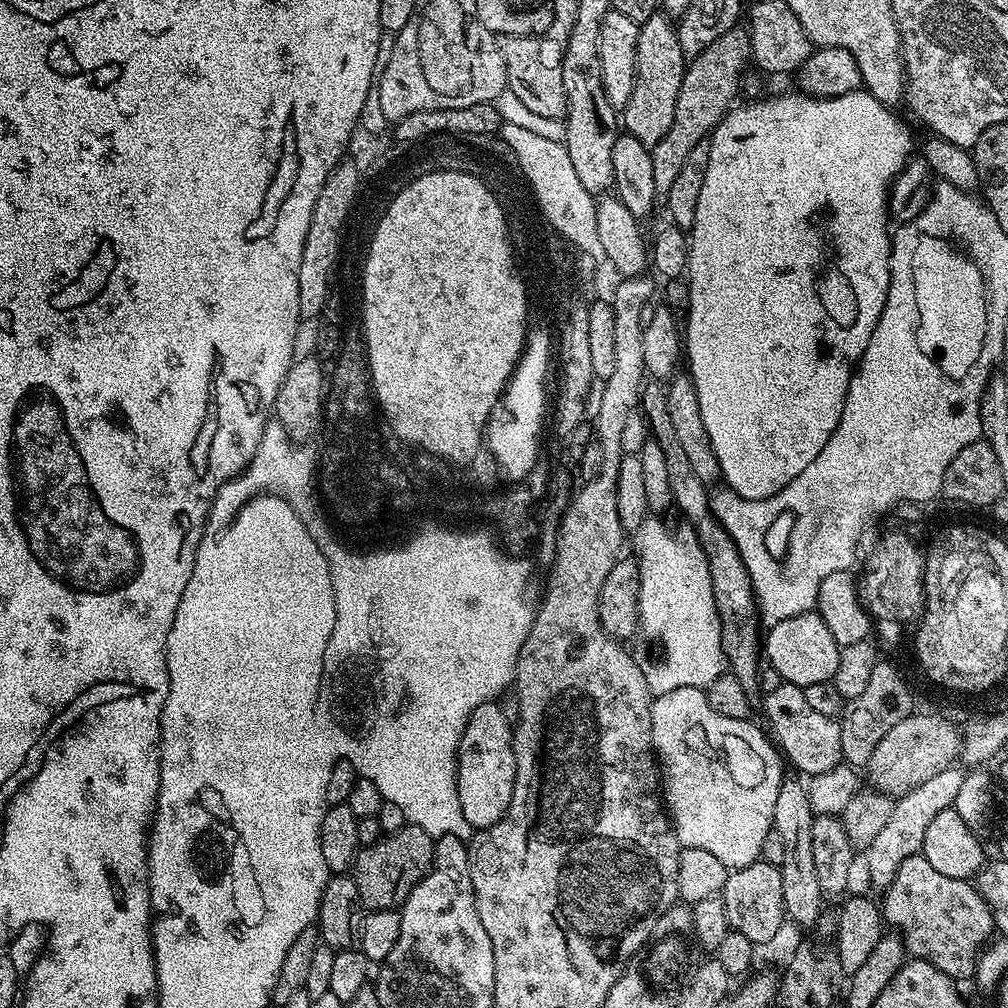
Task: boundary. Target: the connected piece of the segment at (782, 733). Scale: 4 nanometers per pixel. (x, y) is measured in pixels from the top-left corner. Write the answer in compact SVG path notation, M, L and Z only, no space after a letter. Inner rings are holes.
M783 684L778 690L773 690L768 696L764 696L764 712L768 715L767 727L782 753L783 759L789 765L793 764L800 772L805 772L805 777L811 778L818 774L826 774L828 770L834 770L842 762L842 734L840 722L837 718L826 718L819 710L814 710L806 703L804 689L796 684Z

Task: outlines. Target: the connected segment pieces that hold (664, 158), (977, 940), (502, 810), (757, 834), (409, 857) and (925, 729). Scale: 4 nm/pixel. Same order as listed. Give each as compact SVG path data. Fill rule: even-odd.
M737 26L722 34L722 38L718 38L716 43L702 50L702 54L691 57L690 63L684 69L682 90L678 90L674 122L666 132L666 138L662 138L662 142L658 142L650 149L657 193L666 194L670 190L682 166L686 166L690 150L705 143L718 126L718 122L722 122L724 115L737 103L740 75L743 74L744 67L750 64L751 54L752 43L748 33L743 27Z
M917 854L902 862L894 882L883 889L882 896L882 915L897 928L893 929L902 937L909 957L930 962L957 982L973 975L980 949L994 936L992 911L975 883L946 878L926 862L923 854Z
M499 703L483 704L474 710L468 720L466 730L462 734L460 749L456 755L456 785L458 798L462 806L462 814L466 814L466 822L470 822L473 830L494 826L506 814L510 806L510 798L514 794L514 778L516 777L516 759L512 749L513 725L508 724L508 716L499 708Z
M675 688L659 693L652 701L650 722L652 751L662 773L662 800L681 849L707 850L729 870L745 868L761 859L762 842L773 827L774 806L786 779L781 753L769 733L752 724L751 719L725 718L718 714L718 710L709 706L708 693L703 688Z
M405 823L402 830L381 836L377 844L361 847L356 854L356 863L350 869L358 886L361 905L374 912L403 906L414 886L418 886L420 879L432 871L433 847L434 838L417 824L410 823Z
M905 720L904 724L893 728L887 738L882 738L882 742L878 742L877 749L866 765L866 780L876 791L899 798L914 790L914 786L922 786L922 782L930 782L934 774L942 774L946 769L953 767L960 755L961 729L943 722Z

